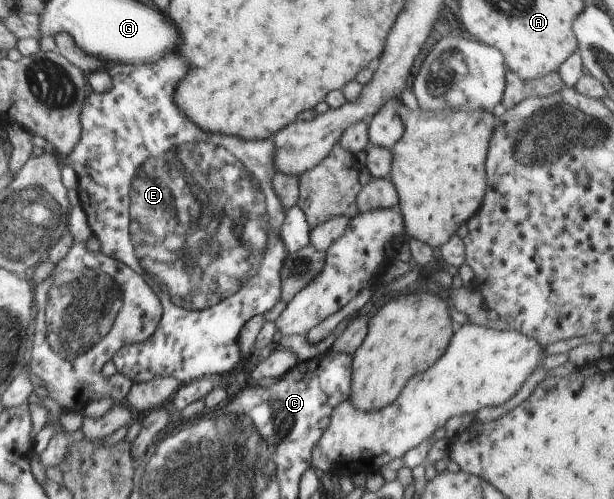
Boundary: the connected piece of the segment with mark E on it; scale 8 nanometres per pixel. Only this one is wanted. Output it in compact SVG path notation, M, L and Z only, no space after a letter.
M167 55L167 59L161 59L159 63L141 63L141 65L117 63L106 68L113 79L112 87L105 92L89 91L80 114L82 135L75 148L67 155L65 165L70 166L77 173L78 204L87 215L91 232L101 242L101 253L117 259L141 276L159 297L163 307L162 321L154 335L142 343L124 346L111 360L117 372L133 383L147 382L159 377L175 377L181 384L189 384L204 376L218 379L224 373L227 375L233 372L244 359L238 345L238 338L245 323L255 315L267 313L281 299L281 269L290 253L281 239L281 225L286 219L286 210L272 185L273 176L277 172L274 165L275 145L271 139L245 141L245 139L229 137L221 133L207 133L199 129L195 123L191 123L191 119L183 115L183 111L179 111L179 107L175 105L177 83L191 71L189 61L181 55Z

